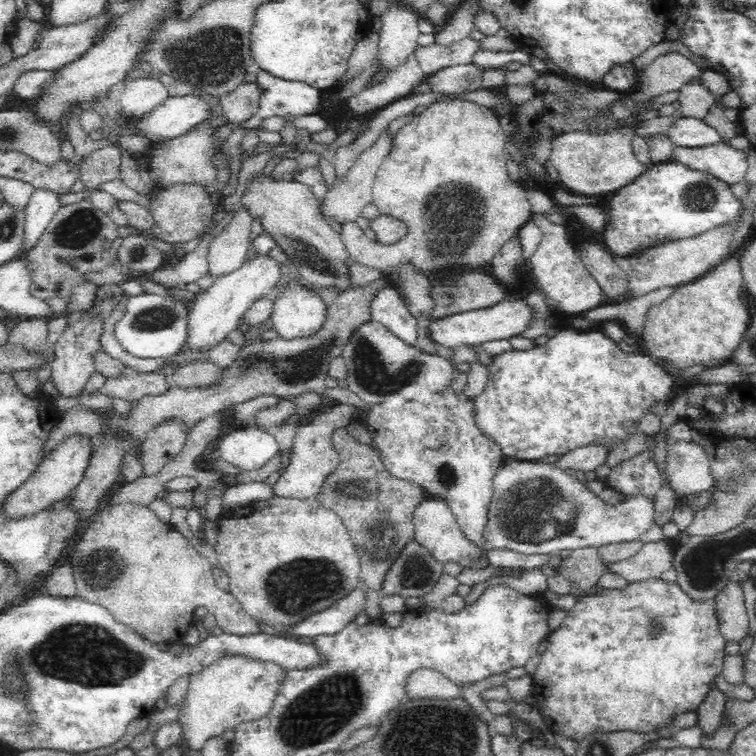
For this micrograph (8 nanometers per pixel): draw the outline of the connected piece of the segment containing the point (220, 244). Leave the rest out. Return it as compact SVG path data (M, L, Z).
M241 204L227 228L212 238L208 252L209 273L213 277L227 274L240 266L247 255L253 216L245 204Z

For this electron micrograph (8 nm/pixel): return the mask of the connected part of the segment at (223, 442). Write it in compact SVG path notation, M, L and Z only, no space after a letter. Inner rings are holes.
M254 422L231 430L216 442L220 458L243 470L259 469L279 450L272 430Z

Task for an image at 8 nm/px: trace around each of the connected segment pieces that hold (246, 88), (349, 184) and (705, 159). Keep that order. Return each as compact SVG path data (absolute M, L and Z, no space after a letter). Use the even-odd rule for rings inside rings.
M240 82L219 98L224 114L229 122L241 123L252 117L258 110L260 87L255 82Z
M386 124L386 126L380 128L380 134L370 142L370 146L358 155L358 158L353 162L346 176L335 182L332 188L327 189L322 203L325 205L323 212L325 212L324 215L326 218L329 215L333 215L337 219L337 222L340 223L342 220L348 220L348 218L355 221L358 216L361 216L363 207L372 202L378 168L382 164L382 160L390 152L392 145L393 139L390 136L388 124Z
M722 143L708 146L670 146L668 160L694 170L706 170L730 185L744 181L747 153Z

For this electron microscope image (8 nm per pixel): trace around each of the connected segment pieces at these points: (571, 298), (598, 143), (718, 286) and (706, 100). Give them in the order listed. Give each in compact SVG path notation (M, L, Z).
M530 210L528 218L543 234L542 242L532 254L532 273L538 277L540 286L548 295L549 303L553 303L562 314L575 316L603 305L606 302L606 292L577 254L575 246L571 244L571 237L566 236L566 228L533 210Z
M628 129L598 134L590 131L568 132L551 142L549 161L559 171L560 182L569 194L596 197L603 192L614 192L636 180L656 164L653 159L645 166L638 161L632 149L633 136L632 131Z
M728 257L721 264L716 266L714 270L708 272L706 275L701 275L697 280L692 280L687 282L683 285L678 285L676 291L666 300L662 300L660 304L654 304L647 313L645 318L645 325L643 329L643 333L641 334L641 338L643 338L643 343L645 344L643 351L645 354L649 354L653 358L657 360L657 358L667 359L671 362L674 366L679 368L687 368L692 365L702 365L706 368L711 367L720 367L721 365L725 364L726 362L731 361L734 351L738 348L740 342L744 338L746 331L751 323L751 317L748 315L747 306L745 306L741 301L740 293L744 288L744 278L742 275L742 267L741 261L737 258Z
M693 79L688 84L678 89L678 102L682 115L694 118L704 118L710 102L717 99L699 80Z

